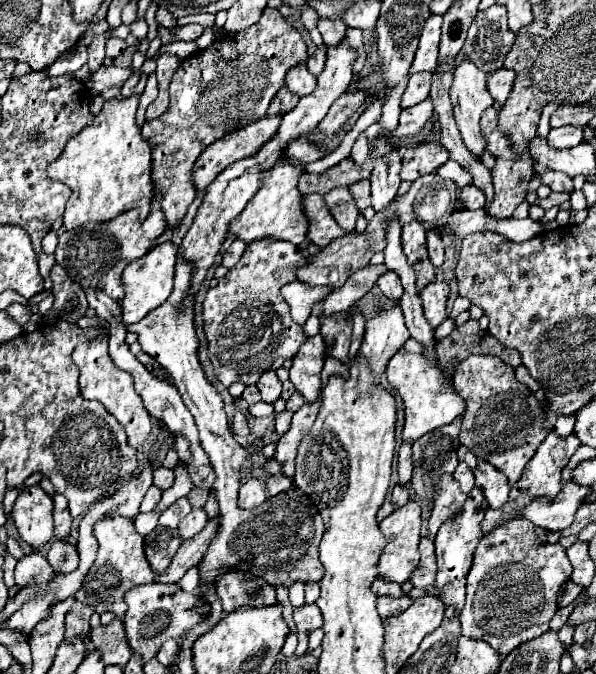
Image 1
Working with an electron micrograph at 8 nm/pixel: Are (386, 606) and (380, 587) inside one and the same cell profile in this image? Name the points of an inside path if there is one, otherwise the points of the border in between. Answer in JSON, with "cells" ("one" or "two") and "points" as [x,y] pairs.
{"cells":"two","points":[[378,597],[390,596],[393,598],[400,598],[404,594]]}

